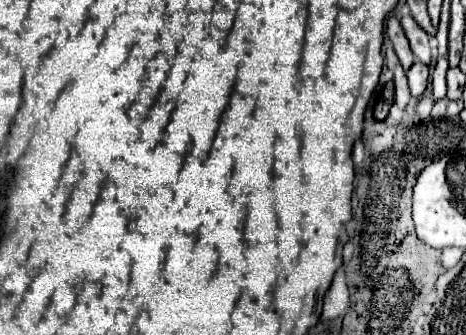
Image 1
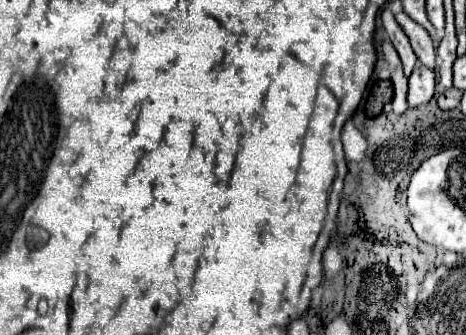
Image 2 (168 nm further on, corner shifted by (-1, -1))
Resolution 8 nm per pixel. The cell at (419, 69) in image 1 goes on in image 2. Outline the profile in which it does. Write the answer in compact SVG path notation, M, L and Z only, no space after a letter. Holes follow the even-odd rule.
M416 67L408 79L408 105L418 107L434 97L434 71L428 67Z

